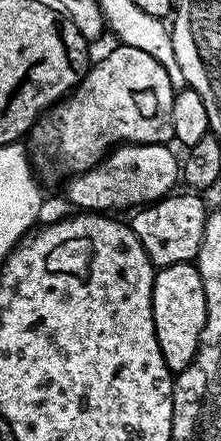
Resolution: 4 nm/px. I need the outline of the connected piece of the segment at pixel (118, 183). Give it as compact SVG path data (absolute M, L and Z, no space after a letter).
M127 143L115 146L94 167L79 171L71 178L74 180L66 187L66 195L70 198L71 205L74 209L81 209L86 213L110 213L120 210L121 207L137 209L163 199L175 190L174 182L177 184L180 179L180 159L179 156L174 156L170 149L161 143Z

